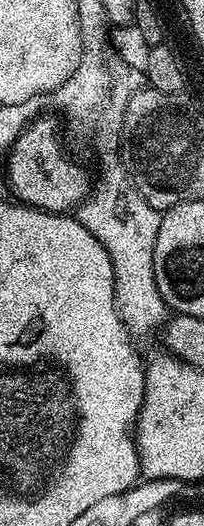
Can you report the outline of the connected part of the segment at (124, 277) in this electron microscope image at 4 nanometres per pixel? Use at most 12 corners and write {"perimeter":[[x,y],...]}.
{"perimeter":[[121,155],[76,218],[114,267],[127,326],[165,325],[154,277],[162,212],[134,189]]}

